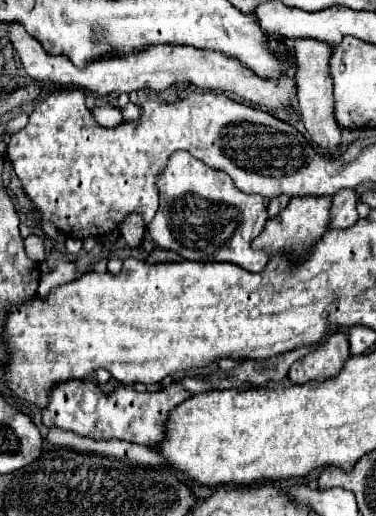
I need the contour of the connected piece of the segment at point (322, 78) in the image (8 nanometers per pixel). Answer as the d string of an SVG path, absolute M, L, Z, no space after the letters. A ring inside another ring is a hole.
M296 38L294 54L298 62L296 84L298 84L298 108L300 108L302 122L312 142L318 148L322 148L326 154L334 154L342 144L342 126L338 126L334 118L334 96L332 96L332 78L330 78L332 46L314 38L300 38L300 40Z

